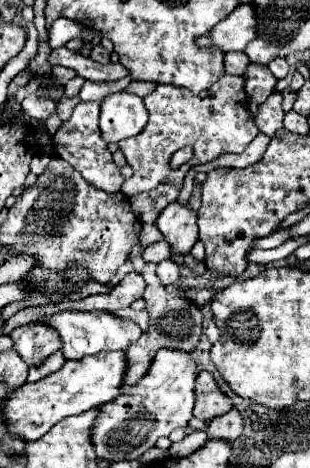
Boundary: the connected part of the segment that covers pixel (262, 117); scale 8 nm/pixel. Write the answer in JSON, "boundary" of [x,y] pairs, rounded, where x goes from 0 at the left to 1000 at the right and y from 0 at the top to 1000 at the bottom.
{"boundary":[[[884,197],[852,222],[832,226],[819,261],[839,274],[839,282],[852,282],[858,291],[884,291],[910,274],[910,252],[916,252],[910,214],[916,214],[910,201]]]}

